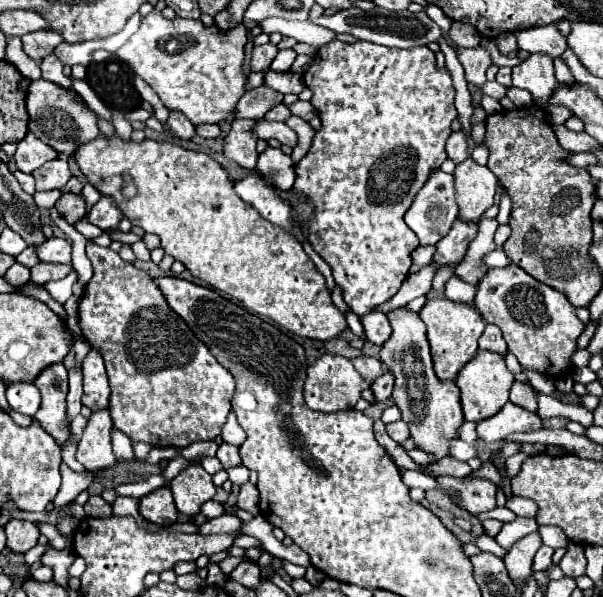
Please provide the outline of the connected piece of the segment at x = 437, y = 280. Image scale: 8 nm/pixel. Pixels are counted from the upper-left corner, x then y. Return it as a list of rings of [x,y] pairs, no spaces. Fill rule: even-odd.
[[[450,267],[450,269],[442,269],[440,273],[436,273],[436,277],[434,277],[434,283],[432,283],[432,289],[434,291],[442,291],[444,289],[444,285],[446,285],[446,281],[454,275],[454,269],[456,267]]]

